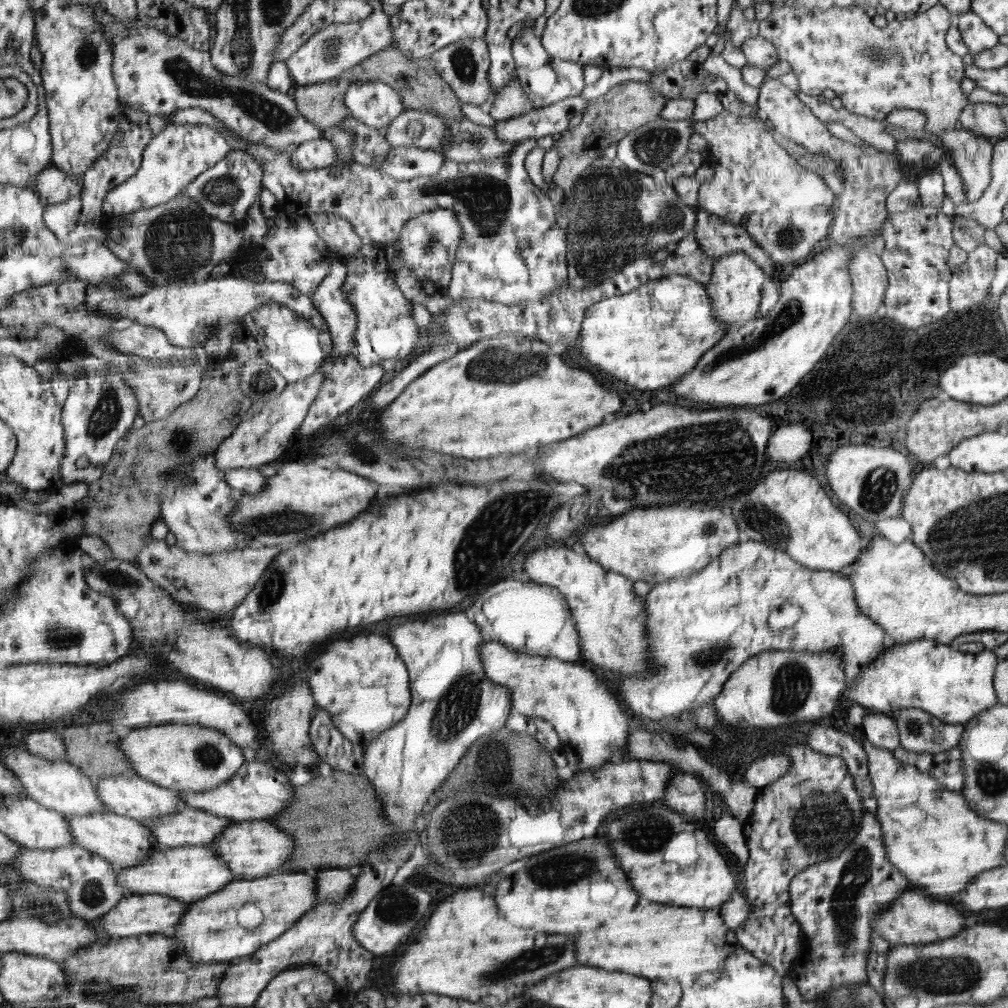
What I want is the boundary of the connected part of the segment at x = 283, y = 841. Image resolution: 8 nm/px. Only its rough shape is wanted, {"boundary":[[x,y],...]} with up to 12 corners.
{"boundary":[[270,819],[226,825],[213,841],[236,880],[289,864],[292,835]]}

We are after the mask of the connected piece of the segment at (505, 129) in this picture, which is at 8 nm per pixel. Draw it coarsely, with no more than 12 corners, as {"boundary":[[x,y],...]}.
{"boundary":[[580,94],[497,120],[502,142],[557,137],[582,118]]}

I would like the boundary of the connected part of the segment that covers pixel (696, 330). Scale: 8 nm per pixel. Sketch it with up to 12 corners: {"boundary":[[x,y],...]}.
{"boundary":[[670,273],[588,306],[578,342],[640,390],[680,382],[729,330]]}

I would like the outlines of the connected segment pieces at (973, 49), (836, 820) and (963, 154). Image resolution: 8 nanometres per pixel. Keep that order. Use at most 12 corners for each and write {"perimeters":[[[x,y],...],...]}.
{"perimeters":[[[972,11],[954,22],[971,54],[999,43],[998,34]],[[786,743],[745,824],[751,912],[734,929],[782,977],[801,948],[792,878],[853,843],[842,757]],[[959,127],[935,135],[950,148],[967,202],[992,180],[993,141]]]}

